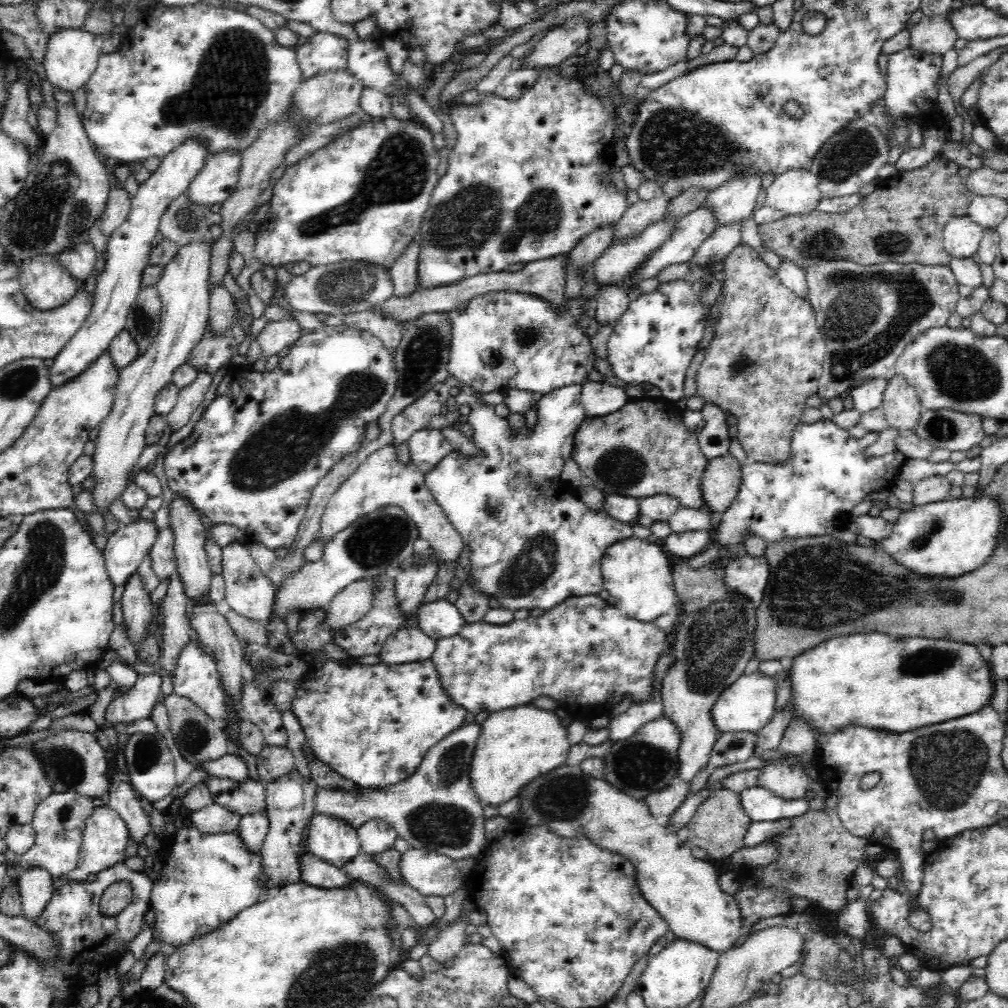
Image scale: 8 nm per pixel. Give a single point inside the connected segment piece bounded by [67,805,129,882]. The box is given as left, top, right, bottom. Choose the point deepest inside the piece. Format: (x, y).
(105, 835)

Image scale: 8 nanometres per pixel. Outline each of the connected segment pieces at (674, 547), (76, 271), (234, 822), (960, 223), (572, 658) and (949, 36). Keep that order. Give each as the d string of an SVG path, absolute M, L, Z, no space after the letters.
M698 530L682 532L681 534L670 534L662 542L662 548L668 554L689 559L700 554L712 544L711 531Z
M92 243L77 244L63 253L58 257L60 265L74 276L74 280L78 282L77 291L81 291L97 261L94 246Z
M210 803L208 806L190 813L190 821L200 832L226 833L236 831L240 822L240 815L232 813L218 803Z
M967 215L950 219L943 230L943 245L950 257L971 258L982 242L984 229Z
M582 596L570 598L564 604L548 610L544 616L540 617L528 617L523 620L514 619L505 625L493 625L484 620L465 623L458 634L435 641L434 652L432 652L432 656L429 659L436 667L442 691L446 692L446 695L450 696L454 703L466 709L466 712L471 712L475 715L479 712L494 713L516 707L517 705L530 704L538 696L550 696L550 698L554 698L558 702L562 709L571 715L574 721L591 721L593 718L608 714L622 700L624 694L630 694L634 702L650 698L650 686L652 686L652 680L654 679L654 664L657 664L658 658L660 658L665 648L665 637L666 633L660 630L654 621L640 622L630 618L622 614L618 608L615 608L612 602L606 602L599 596Z
M946 15L923 16L910 32L909 47L927 54L944 55L958 40Z

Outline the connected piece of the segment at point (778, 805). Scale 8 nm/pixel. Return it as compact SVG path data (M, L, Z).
M758 785L746 787L738 795L740 795L742 809L750 817L750 822L799 817L810 810L809 802L806 799L782 799Z

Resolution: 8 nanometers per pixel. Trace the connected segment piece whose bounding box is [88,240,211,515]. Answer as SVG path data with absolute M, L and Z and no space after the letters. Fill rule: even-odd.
M198 240L198 243L182 245L170 261L163 267L162 276L155 284L161 298L162 312L158 334L152 338L150 346L140 352L139 355L128 366L119 371L116 394L111 408L106 418L98 425L98 434L93 440L95 450L92 454L93 470L91 476L94 477L94 487L88 490L92 503L95 505L95 512L103 515L110 512L109 507L124 496L124 490L130 486L130 478L134 474L136 464L140 462L140 455L147 447L145 439L146 429L149 420L155 414L156 395L171 381L172 374L180 364L186 362L191 350L201 341L207 328L209 316L208 276L210 271L210 240Z

